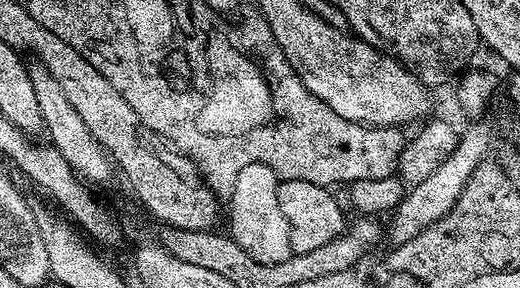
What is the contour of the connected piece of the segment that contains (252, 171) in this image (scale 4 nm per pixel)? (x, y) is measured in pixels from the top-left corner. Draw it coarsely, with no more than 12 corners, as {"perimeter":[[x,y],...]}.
{"perimeter":[[267,164],[234,175],[231,240],[253,261],[293,254]]}

